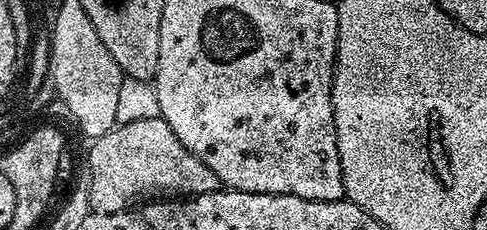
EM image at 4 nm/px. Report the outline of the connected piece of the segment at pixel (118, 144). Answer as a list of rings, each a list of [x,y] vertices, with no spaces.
[[[163,118],[151,120],[135,120],[118,125],[106,135],[100,135],[92,140],[93,148],[89,151],[89,206],[96,213],[119,213],[130,210],[142,201],[152,200],[154,197],[192,197],[211,193],[222,186],[219,177],[207,169],[201,161],[175,137],[171,125]]]

